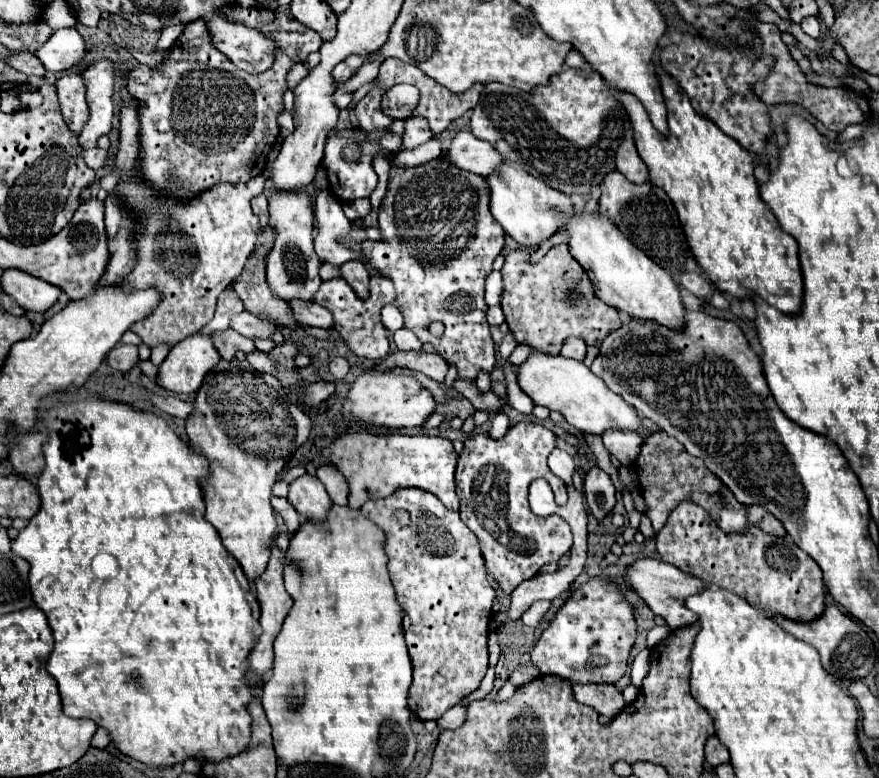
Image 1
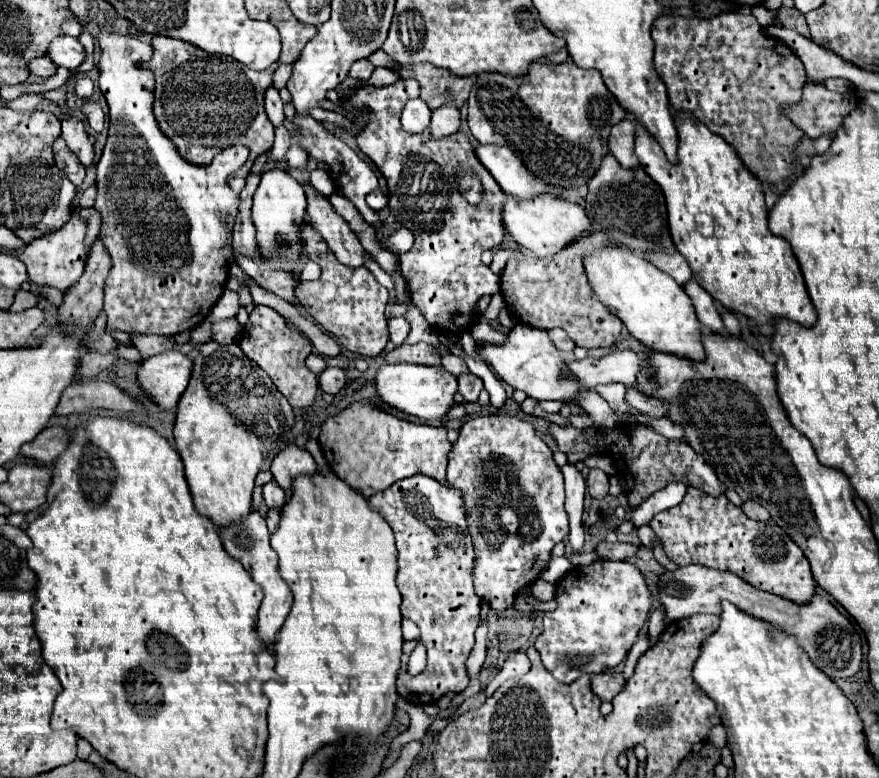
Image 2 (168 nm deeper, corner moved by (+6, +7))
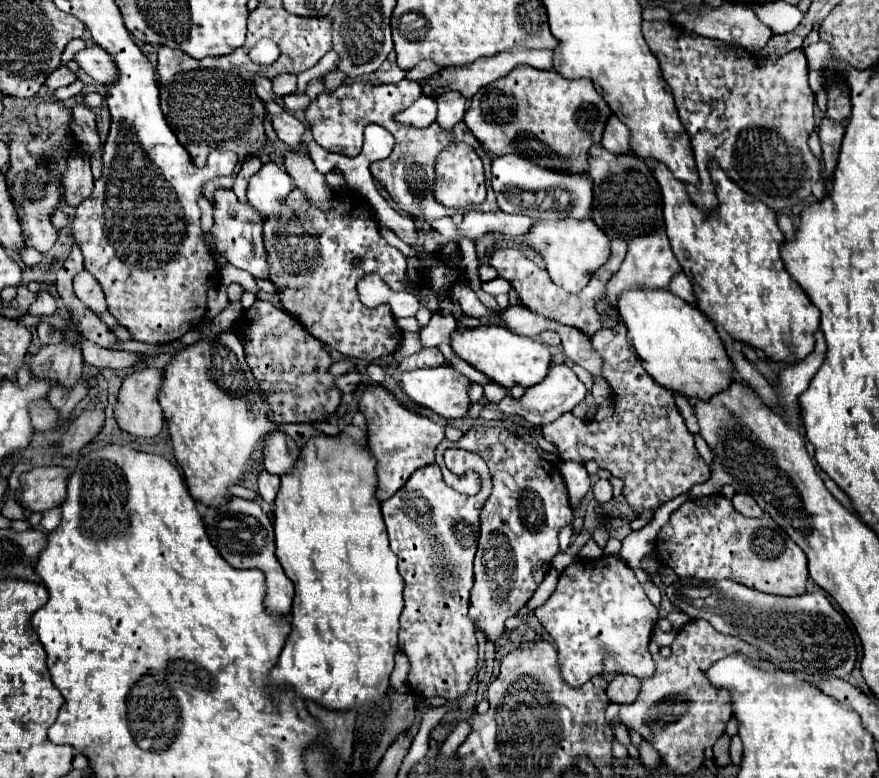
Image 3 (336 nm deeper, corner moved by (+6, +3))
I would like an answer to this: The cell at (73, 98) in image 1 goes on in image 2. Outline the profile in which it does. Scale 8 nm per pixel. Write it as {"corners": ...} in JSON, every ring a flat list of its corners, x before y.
{"corners":[[64,114,60,122,62,122,62,138,66,140,68,148,78,156,78,160,84,166,90,166,94,160,94,146,88,140,84,122,74,114]]}

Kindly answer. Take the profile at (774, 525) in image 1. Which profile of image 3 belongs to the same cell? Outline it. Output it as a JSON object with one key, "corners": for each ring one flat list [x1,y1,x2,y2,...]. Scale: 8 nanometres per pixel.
{"corners":[[736,492,736,494,732,496,732,504,734,504,734,508,736,508,742,516,758,518,758,516,764,514,762,508,756,504,756,500,754,500,750,494,740,494,740,492]]}

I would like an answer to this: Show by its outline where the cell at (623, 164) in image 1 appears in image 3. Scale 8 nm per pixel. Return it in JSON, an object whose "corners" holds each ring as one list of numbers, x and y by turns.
{"corners":[[612,114,608,118,604,134,602,134,602,146,610,152,624,154,624,152,630,152,628,142,630,142,630,130,618,120,618,116]]}

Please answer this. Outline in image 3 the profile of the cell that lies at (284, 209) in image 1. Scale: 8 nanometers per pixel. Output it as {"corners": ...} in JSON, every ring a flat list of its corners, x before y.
{"corners":[[266,162,248,182,248,202,260,214,270,216,284,202,284,196,288,196,292,188,294,186,288,172,274,162]]}

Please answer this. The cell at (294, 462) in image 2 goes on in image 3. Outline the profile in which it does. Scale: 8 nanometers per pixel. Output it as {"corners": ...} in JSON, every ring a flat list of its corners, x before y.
{"corners":[[272,430,268,432,264,444,262,444,262,454,264,454,264,466,268,472,282,476,286,474,292,464,298,458,298,444,284,432,284,430]]}

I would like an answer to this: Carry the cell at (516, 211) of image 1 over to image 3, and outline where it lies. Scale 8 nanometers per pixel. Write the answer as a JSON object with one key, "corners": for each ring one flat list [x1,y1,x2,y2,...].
{"corners":[[542,220,534,228,530,228,524,238,534,252,542,254,552,282,572,294,578,294,590,282,592,272,596,272,610,258,610,238,592,220]]}

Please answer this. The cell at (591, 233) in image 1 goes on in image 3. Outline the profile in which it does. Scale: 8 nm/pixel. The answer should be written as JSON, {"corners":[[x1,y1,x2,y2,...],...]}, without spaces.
{"corners":[[632,290,620,296,618,310,644,370,662,388,692,400,710,400,734,382,734,366,724,344,714,324,696,306,672,296,668,290]]}

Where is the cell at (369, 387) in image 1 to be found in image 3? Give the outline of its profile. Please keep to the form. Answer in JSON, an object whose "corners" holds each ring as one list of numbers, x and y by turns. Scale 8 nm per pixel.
{"corners":[[440,366,440,368,422,368,422,370,412,370,412,372,404,372,402,374,402,388,404,392,420,406,444,416,444,418,464,418,468,414,470,408,470,390,472,380,466,378,464,374,460,374,458,370,450,368,450,366]]}

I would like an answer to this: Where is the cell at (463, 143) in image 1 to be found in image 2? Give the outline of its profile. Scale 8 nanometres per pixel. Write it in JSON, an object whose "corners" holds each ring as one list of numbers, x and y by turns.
{"corners":[[478,144,474,152,476,152,476,158,482,162,482,166,500,184,500,188,510,196,528,198,528,196,534,196,540,192,562,194,560,188,540,184,540,180,536,180,536,176,532,176,524,168,524,164,520,164,520,158,508,146]]}

